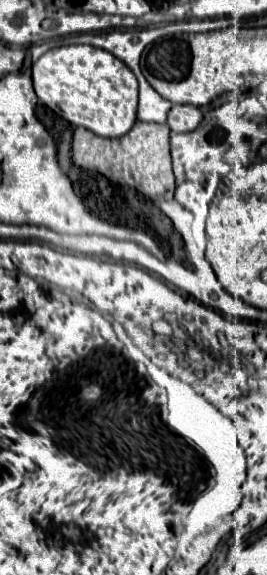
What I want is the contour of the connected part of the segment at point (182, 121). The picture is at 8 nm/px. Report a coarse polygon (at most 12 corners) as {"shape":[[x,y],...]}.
{"shape":[[174,104],[168,112],[172,132],[192,132],[202,112],[192,104]]}

